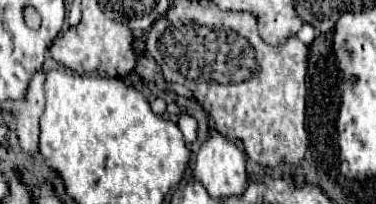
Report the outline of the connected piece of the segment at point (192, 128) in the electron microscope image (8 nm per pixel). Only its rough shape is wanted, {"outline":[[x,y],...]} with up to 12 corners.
{"outline":[[188,114],[178,121],[185,143],[197,140],[198,125]]}

